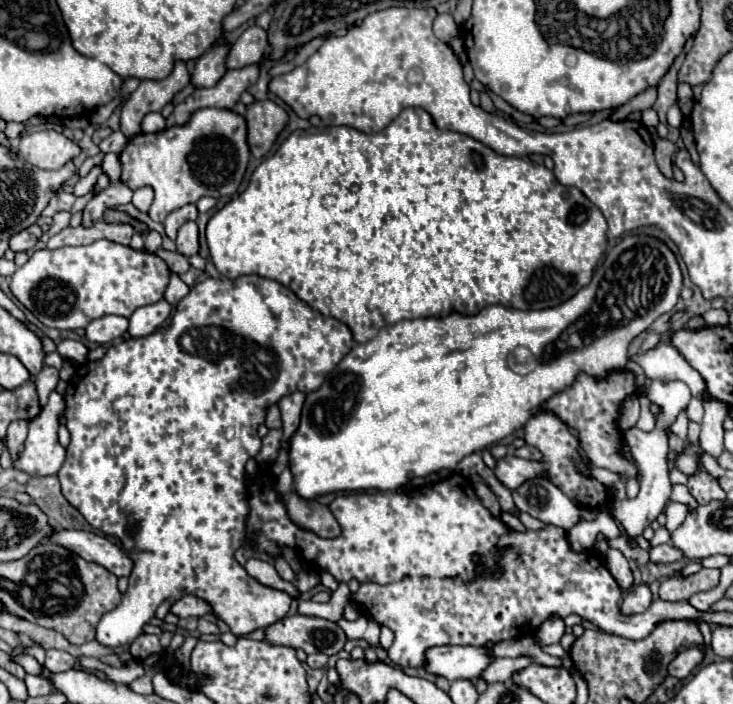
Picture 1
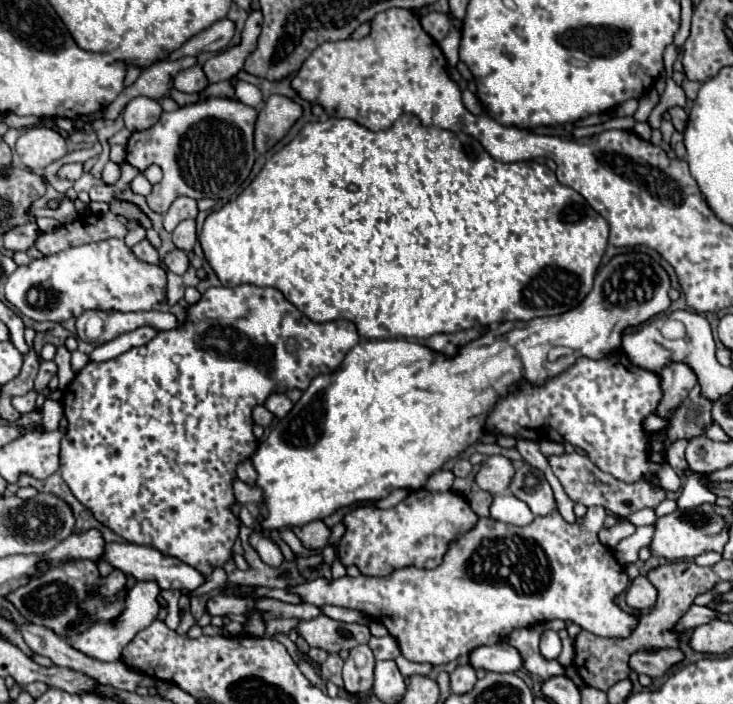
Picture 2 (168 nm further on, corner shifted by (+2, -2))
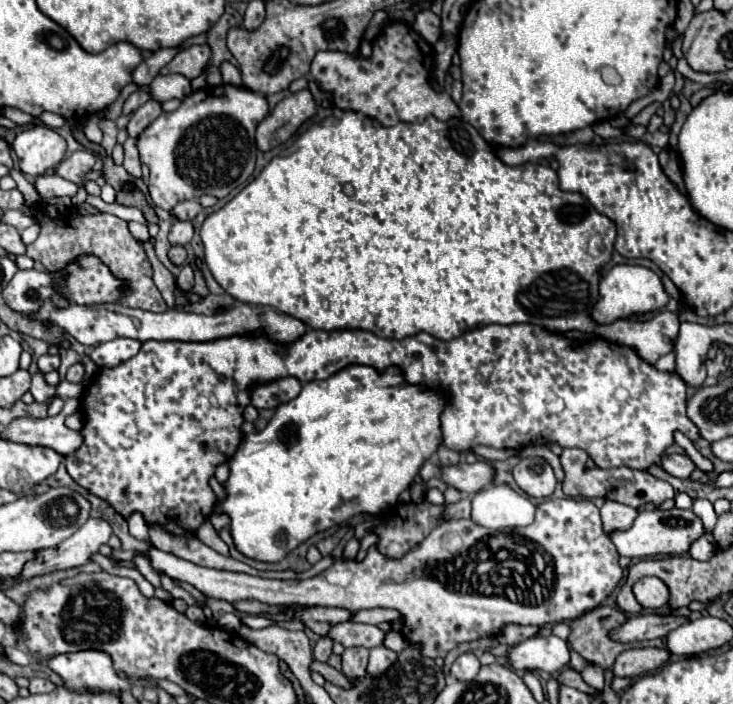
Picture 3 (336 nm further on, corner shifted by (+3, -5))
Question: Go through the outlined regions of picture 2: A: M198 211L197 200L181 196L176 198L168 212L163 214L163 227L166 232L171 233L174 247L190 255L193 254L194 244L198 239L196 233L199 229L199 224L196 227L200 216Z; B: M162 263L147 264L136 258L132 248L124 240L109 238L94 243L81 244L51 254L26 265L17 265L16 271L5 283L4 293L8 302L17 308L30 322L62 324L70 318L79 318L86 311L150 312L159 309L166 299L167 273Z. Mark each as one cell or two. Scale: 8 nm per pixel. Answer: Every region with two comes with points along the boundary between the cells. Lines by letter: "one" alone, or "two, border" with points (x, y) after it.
A: two, border (196, 220), (194, 218), (184, 219), (171, 233)
B: one

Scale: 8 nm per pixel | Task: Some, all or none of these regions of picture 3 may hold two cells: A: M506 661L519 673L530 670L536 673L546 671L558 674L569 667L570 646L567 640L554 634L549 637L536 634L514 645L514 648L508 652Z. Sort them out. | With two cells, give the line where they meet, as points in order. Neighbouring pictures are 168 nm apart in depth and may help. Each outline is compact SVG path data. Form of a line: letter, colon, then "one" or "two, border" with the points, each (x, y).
A: one

